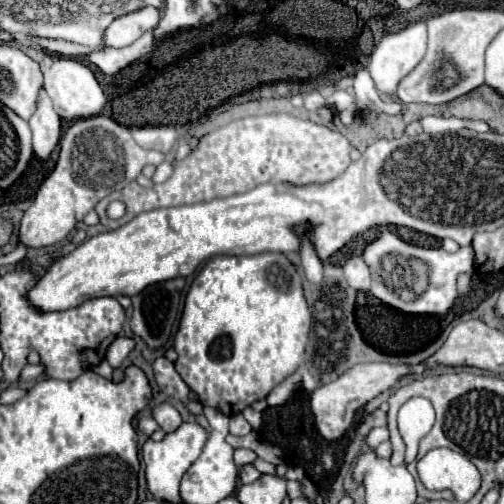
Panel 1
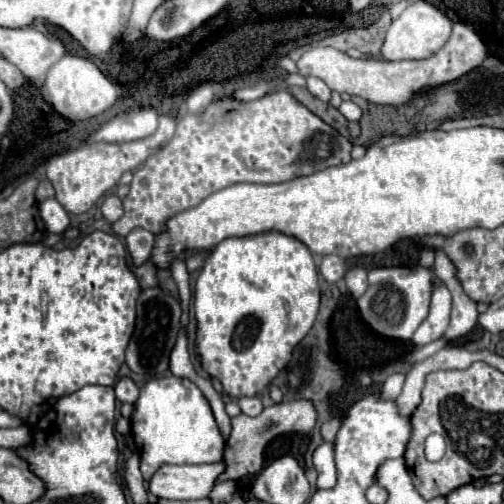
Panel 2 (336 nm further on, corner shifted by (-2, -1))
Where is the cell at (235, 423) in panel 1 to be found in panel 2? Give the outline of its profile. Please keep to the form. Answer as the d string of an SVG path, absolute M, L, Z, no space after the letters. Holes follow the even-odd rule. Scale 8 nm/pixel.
M307 399L283 401L277 405L265 407L261 415L257 417L247 417L243 413L233 417L231 419L233 431L225 443L225 453L223 453L227 471L217 479L217 483L225 479L241 479L245 475L259 473L263 467L263 461L259 461L259 457L263 455L267 441L271 441L275 435L281 435L281 433L309 433L315 427L315 423L317 423L317 409L313 401L307 401Z

